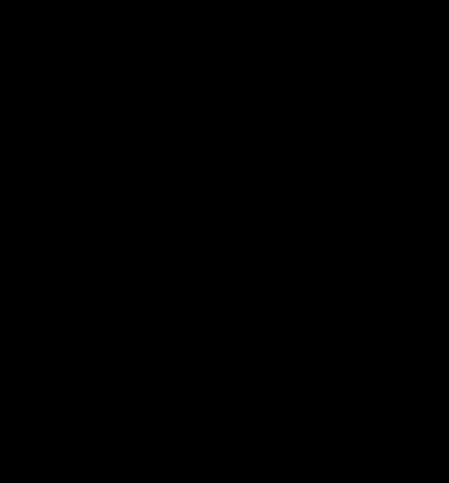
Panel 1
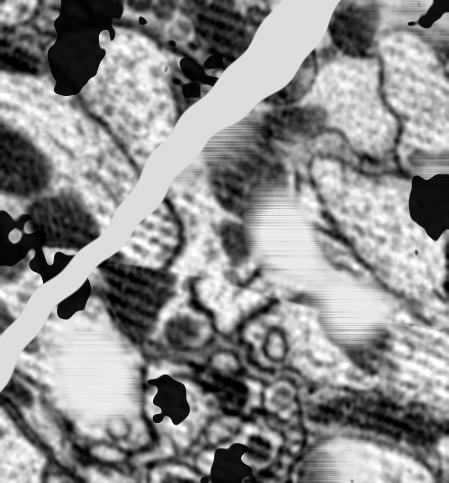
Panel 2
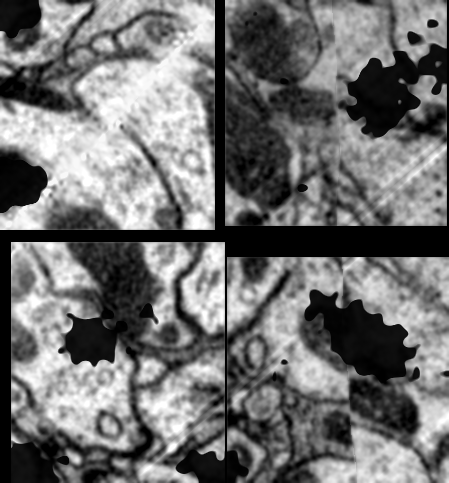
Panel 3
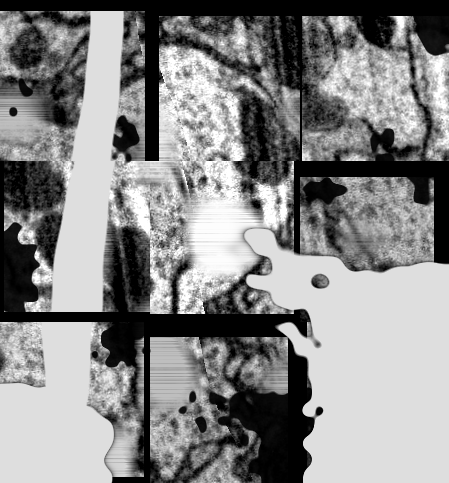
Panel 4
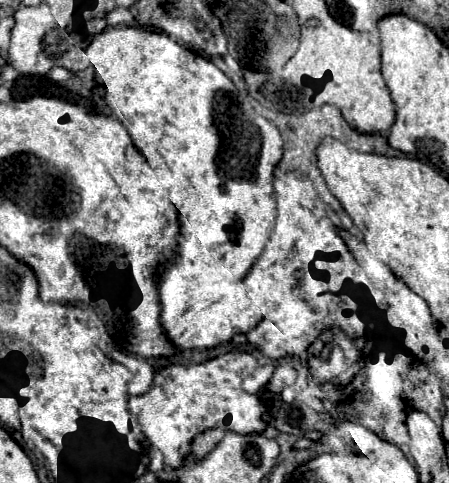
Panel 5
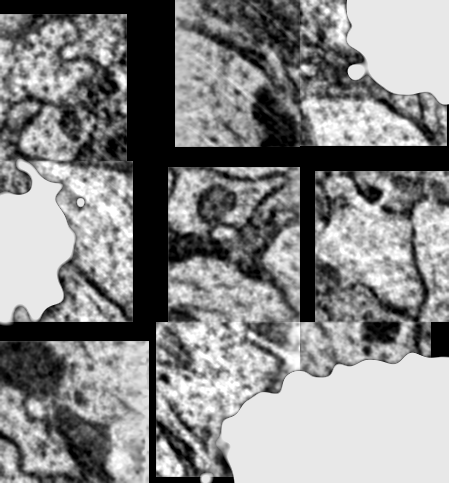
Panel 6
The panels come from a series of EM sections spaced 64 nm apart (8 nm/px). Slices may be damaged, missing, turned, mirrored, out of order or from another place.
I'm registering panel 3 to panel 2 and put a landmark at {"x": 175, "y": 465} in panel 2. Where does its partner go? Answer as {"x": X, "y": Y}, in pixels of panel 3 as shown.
{"x": 163, "y": 462}

